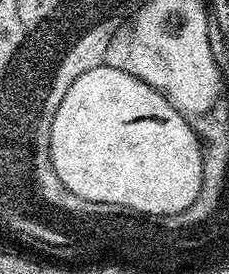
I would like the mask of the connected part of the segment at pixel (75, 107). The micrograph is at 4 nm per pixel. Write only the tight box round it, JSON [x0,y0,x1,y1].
[51,65,203,215]

